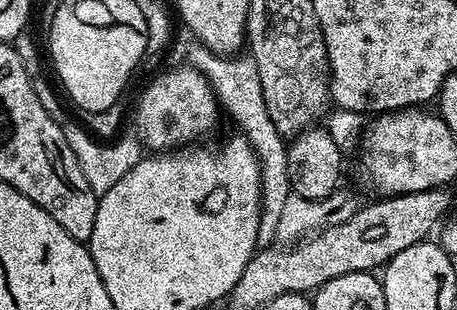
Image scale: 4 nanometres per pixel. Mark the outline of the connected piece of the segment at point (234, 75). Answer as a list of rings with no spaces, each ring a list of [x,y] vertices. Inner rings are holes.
[[[195,47],[189,63],[204,74],[204,78],[214,87],[214,95],[218,97],[221,107],[238,123],[237,131],[245,136],[252,150],[258,155],[258,165],[262,175],[262,217],[260,218],[259,249],[269,248],[275,243],[275,232],[283,213],[284,204],[292,195],[290,175],[288,174],[287,141],[277,132],[276,126],[268,116],[264,104],[263,87],[260,84],[259,70],[256,62],[248,54],[236,56],[216,56],[207,48]]]

